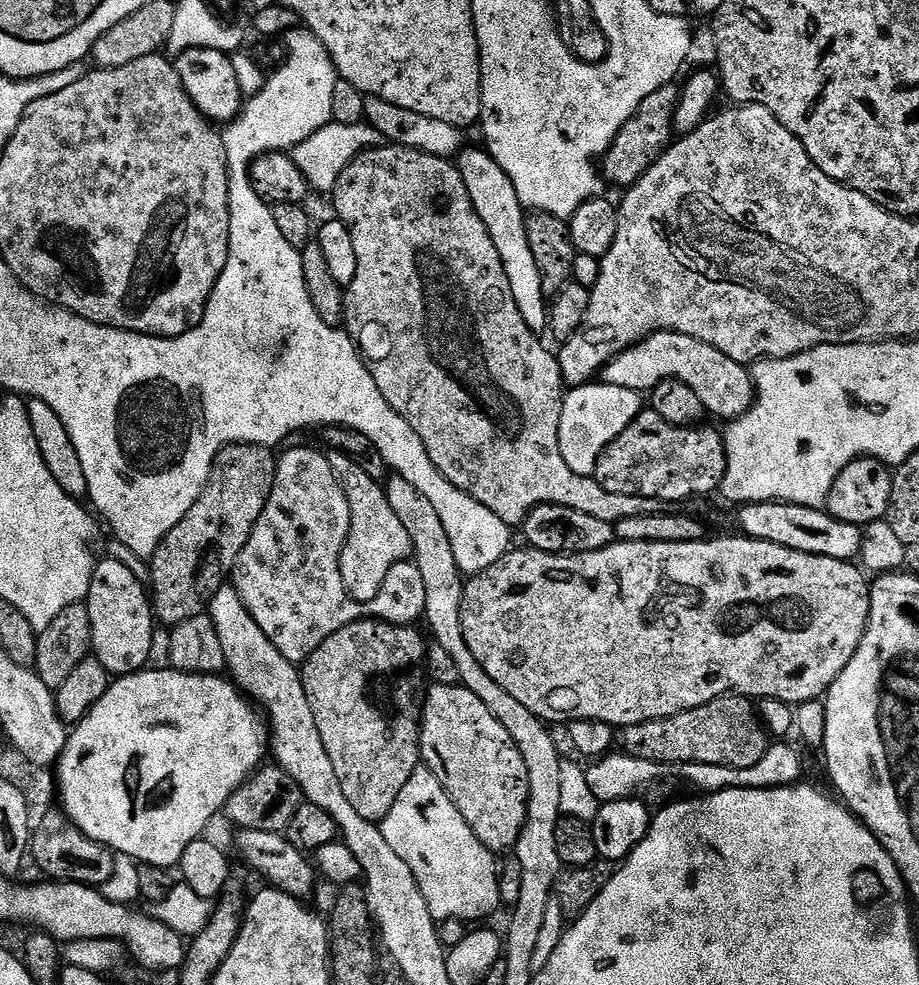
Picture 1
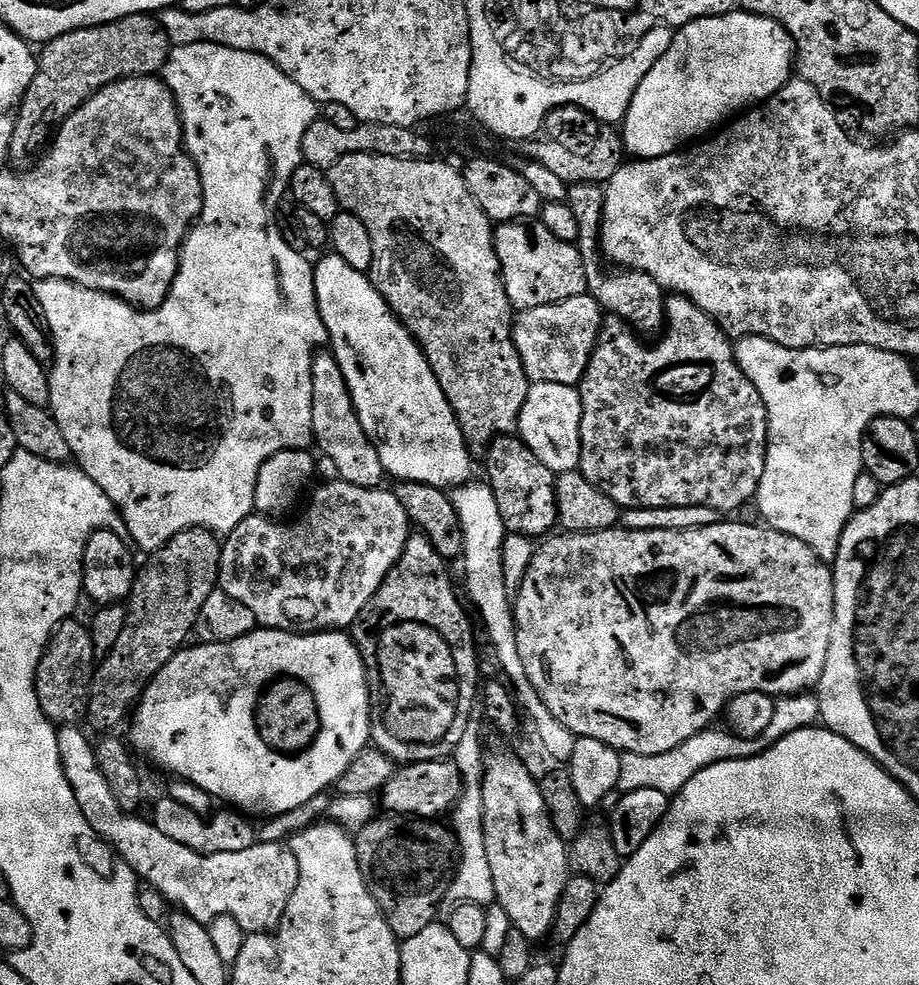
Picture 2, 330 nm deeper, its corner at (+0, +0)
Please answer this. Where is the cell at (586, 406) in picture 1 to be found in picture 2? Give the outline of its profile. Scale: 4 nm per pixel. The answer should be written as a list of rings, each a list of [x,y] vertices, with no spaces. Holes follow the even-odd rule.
[[[554,382],[532,384],[522,406],[518,435],[542,466],[557,474],[577,471],[582,454],[582,398],[579,387]]]

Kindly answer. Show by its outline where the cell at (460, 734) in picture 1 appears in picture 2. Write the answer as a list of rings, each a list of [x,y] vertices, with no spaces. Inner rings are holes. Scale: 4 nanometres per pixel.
[[[492,752],[482,764],[482,810],[486,834],[486,858],[490,858],[490,874],[494,874],[496,904],[510,918],[512,927],[533,942],[547,937],[556,921],[556,907],[570,875],[568,844],[554,830],[542,802],[540,781],[512,752]]]

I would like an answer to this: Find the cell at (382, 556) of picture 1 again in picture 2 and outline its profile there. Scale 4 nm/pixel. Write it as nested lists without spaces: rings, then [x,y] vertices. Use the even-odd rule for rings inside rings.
[[[328,350],[317,351],[312,357],[312,434],[315,447],[320,447],[319,451],[332,458],[334,465],[338,466],[339,479],[363,488],[378,488],[385,483],[382,458],[378,458],[378,450],[370,442],[366,430],[362,430],[362,422],[358,422],[358,414],[354,410],[354,398],[350,398],[350,390],[342,374],[342,366],[338,366],[335,356]]]

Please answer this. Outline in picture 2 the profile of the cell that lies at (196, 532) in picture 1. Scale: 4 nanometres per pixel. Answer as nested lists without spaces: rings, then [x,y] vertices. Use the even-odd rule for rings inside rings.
[[[188,528],[151,553],[145,564],[143,561],[126,601],[128,617],[122,635],[114,650],[107,652],[96,665],[87,715],[94,727],[116,730],[124,719],[127,721],[144,689],[166,662],[189,643],[188,635],[193,635],[206,598],[217,591],[221,558],[222,540],[217,533],[209,528]]]

